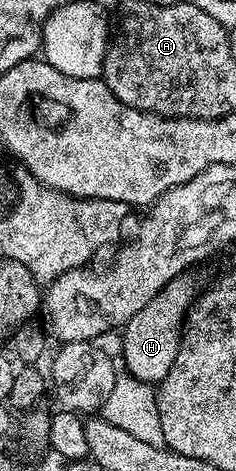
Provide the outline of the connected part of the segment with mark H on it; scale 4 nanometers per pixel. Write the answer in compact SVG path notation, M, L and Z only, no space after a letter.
M185 273L174 277L174 281L166 284L160 292L130 321L124 324L122 334L124 334L124 367L127 374L132 375L138 381L153 385L163 384L166 373L174 365L174 357L178 357L180 348L180 338L184 335L184 325L192 304L198 298L196 283L191 279L191 274Z

